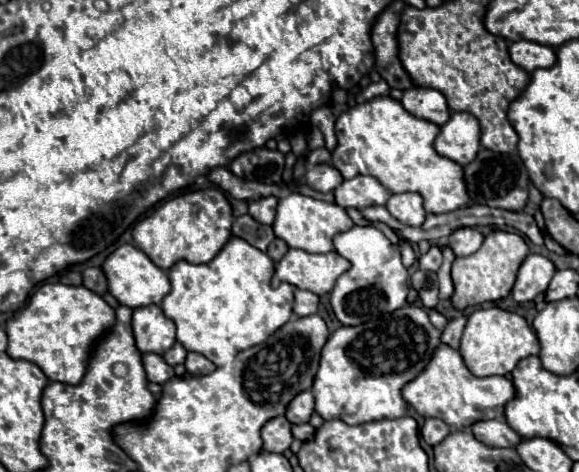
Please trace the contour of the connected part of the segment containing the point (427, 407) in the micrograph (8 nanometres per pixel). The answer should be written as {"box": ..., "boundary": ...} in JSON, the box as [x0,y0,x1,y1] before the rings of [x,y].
{"box":[402,345,514,431],"boundary":[[[440,345],[428,367],[402,389],[404,399],[416,413],[420,413],[422,417],[438,417],[446,421],[452,429],[460,431],[472,427],[478,421],[502,419],[506,405],[514,399],[514,393],[514,383],[506,377],[496,375],[480,379],[472,375],[464,365],[462,355],[448,345]]]}

